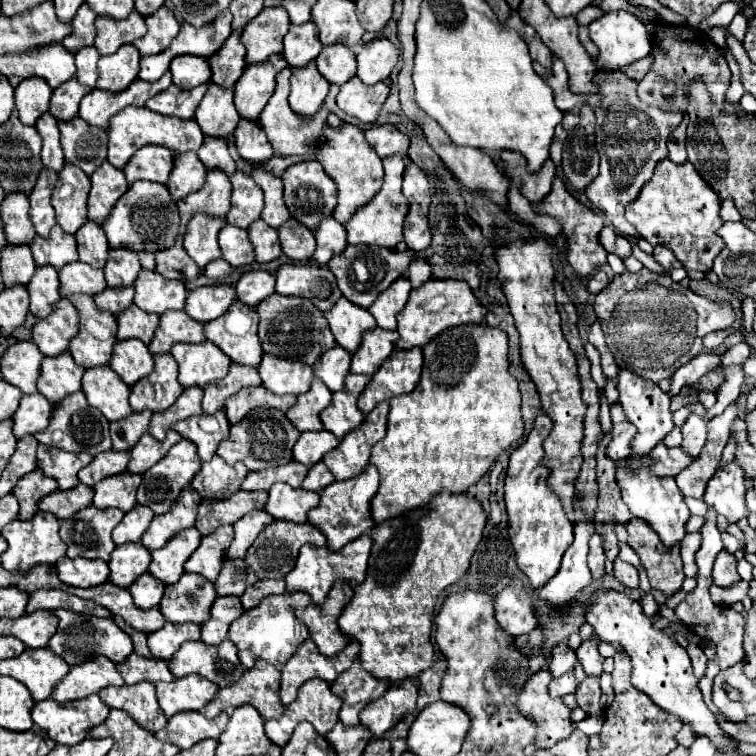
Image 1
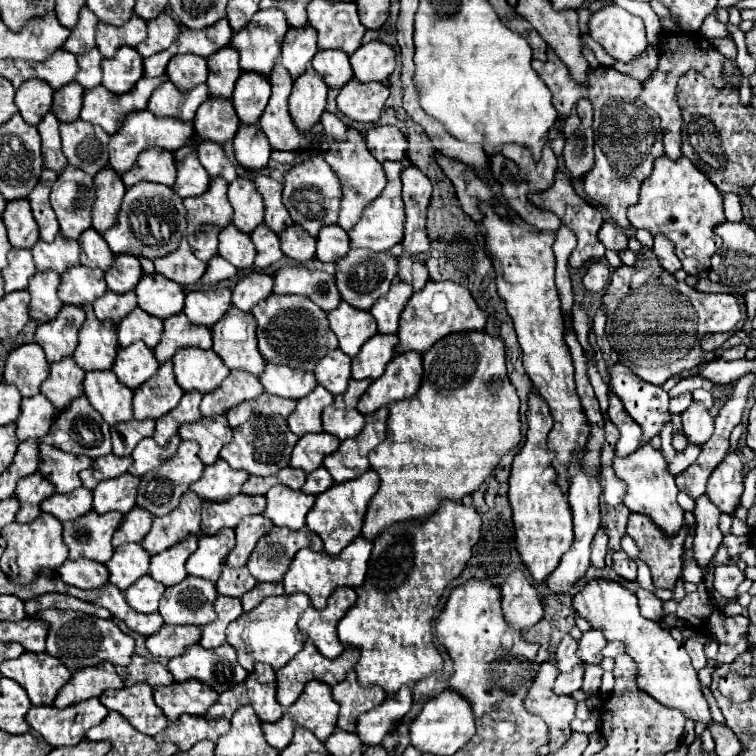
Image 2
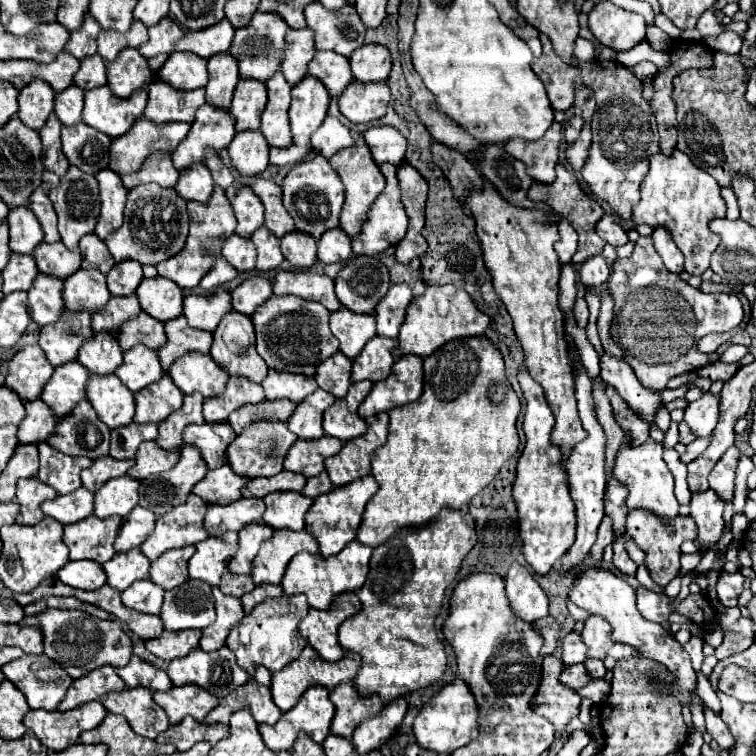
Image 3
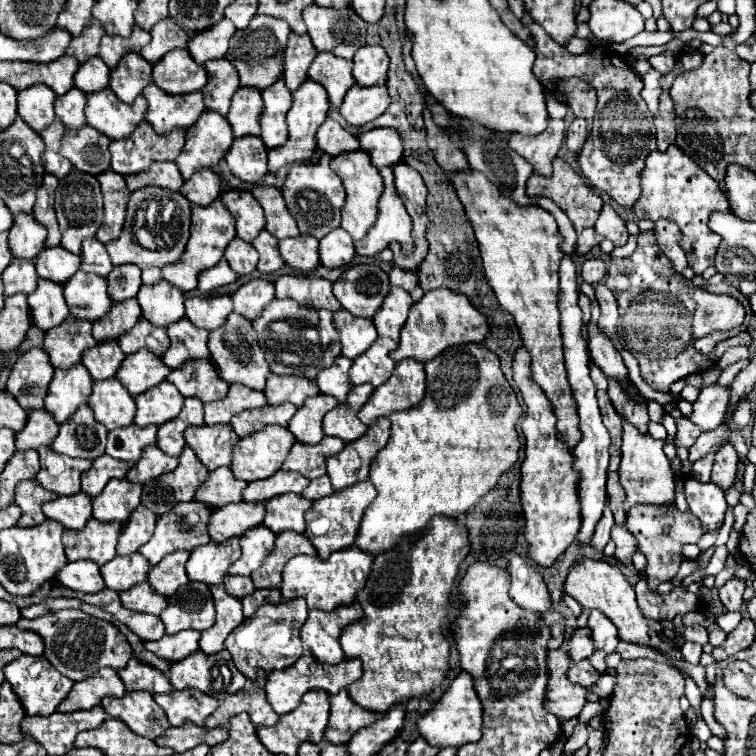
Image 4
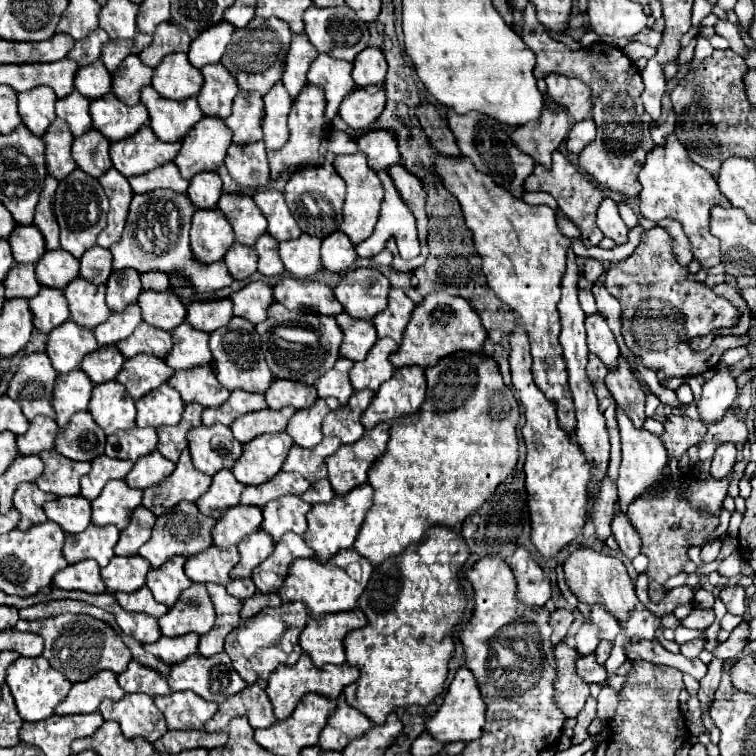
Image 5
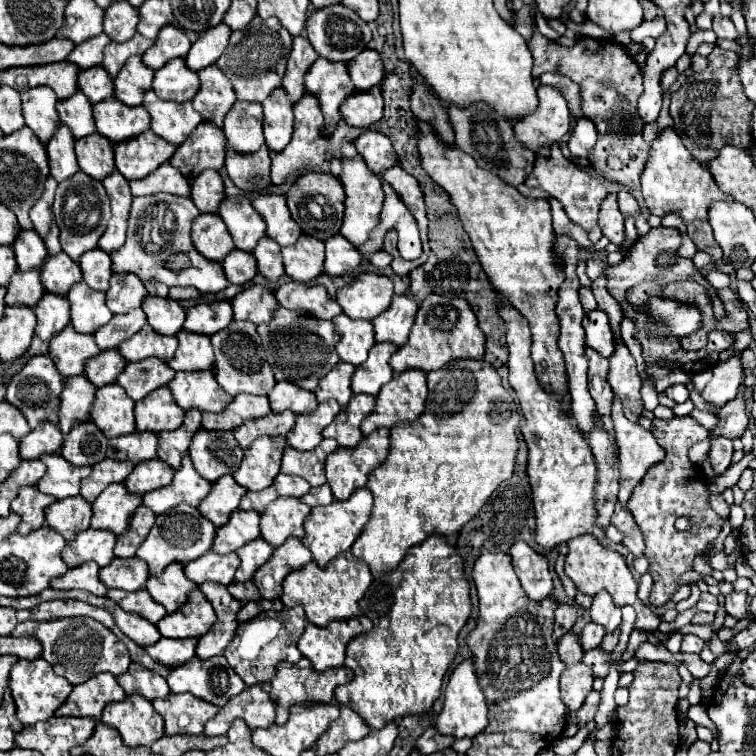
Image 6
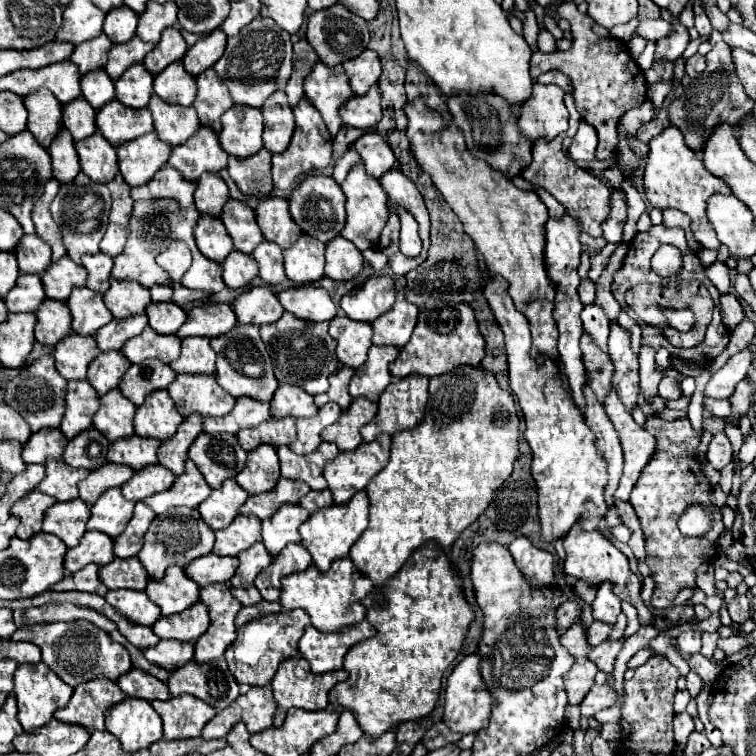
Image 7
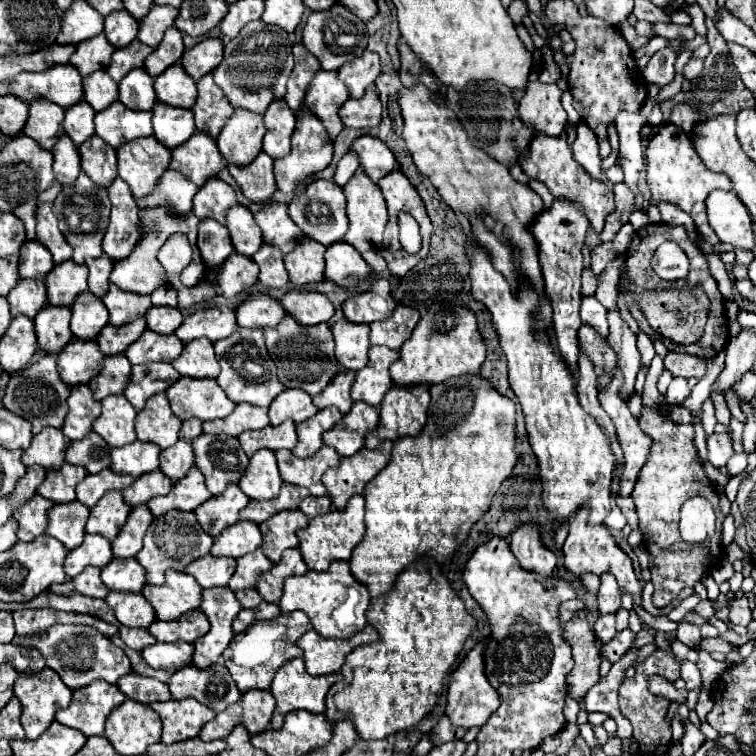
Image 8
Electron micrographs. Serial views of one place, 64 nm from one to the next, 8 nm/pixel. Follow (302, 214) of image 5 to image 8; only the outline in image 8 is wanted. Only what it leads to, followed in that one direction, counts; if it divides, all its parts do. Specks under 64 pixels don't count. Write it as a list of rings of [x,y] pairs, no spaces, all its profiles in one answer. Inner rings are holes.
[[[314,180],[310,182],[300,194],[296,194],[288,206],[290,218],[302,228],[302,232],[324,246],[344,238],[348,230],[348,216],[346,216],[346,200],[342,188],[332,180]]]

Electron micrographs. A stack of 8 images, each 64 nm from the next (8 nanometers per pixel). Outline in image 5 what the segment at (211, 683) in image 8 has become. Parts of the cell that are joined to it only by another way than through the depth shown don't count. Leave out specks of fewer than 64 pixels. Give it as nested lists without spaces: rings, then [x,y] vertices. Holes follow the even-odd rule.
[[[226,652],[210,658],[200,654],[190,656],[188,660],[172,666],[168,684],[172,690],[192,690],[216,704],[222,704],[228,696],[246,688],[246,682],[232,668]]]

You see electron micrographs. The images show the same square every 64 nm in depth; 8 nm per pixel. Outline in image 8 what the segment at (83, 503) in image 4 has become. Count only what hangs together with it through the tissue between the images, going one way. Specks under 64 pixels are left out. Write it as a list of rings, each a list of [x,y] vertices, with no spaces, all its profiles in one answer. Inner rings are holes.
[[[78,500],[68,504],[54,504],[52,512],[48,512],[46,534],[60,540],[66,550],[74,550],[84,538],[84,524],[88,514],[90,510]]]

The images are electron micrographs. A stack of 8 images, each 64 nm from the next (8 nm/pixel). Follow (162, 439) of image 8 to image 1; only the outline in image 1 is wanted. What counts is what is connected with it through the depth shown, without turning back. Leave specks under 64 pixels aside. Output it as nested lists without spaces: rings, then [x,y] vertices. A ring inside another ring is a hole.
[[[172,354],[154,356],[152,374],[144,376],[144,380],[132,384],[130,388],[130,406],[134,412],[142,412],[144,408],[164,412],[176,402],[182,390],[184,388],[178,382],[178,364]]]

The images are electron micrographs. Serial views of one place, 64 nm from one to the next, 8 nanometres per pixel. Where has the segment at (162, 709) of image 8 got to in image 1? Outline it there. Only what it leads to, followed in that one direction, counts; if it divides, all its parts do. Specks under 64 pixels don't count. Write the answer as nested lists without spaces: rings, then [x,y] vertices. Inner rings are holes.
[[[186,676],[184,680],[156,684],[158,702],[166,718],[184,710],[202,710],[218,692],[216,684],[202,676]]]

